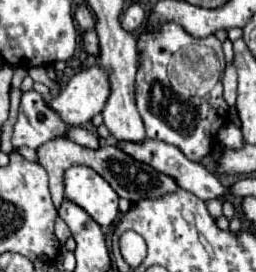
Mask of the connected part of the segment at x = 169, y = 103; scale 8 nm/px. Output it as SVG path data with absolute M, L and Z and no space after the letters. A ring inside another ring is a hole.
M163 21L157 27L147 23L137 37L139 67L135 99L147 129L147 137L179 147L191 161L199 161L211 153L213 145L217 143L217 129L227 121L227 105L221 95L221 41L213 45L211 41L219 39L215 35L195 39L175 21Z

